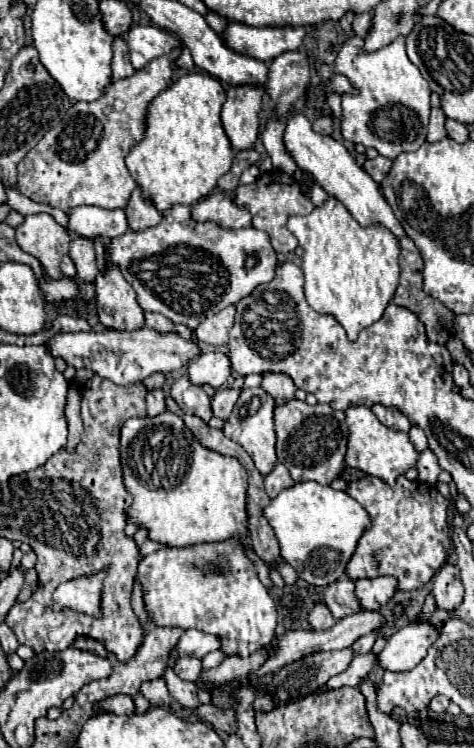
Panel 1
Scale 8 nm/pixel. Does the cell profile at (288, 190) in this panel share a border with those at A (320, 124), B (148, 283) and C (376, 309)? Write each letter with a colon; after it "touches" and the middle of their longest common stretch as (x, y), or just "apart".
A: apart
B: touches (268, 236)
C: touches (290, 230)

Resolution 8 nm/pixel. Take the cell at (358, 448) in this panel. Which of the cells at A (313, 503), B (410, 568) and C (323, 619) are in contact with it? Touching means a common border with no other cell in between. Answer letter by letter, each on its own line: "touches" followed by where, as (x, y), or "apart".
A: apart
B: touches (383, 480)
C: apart

